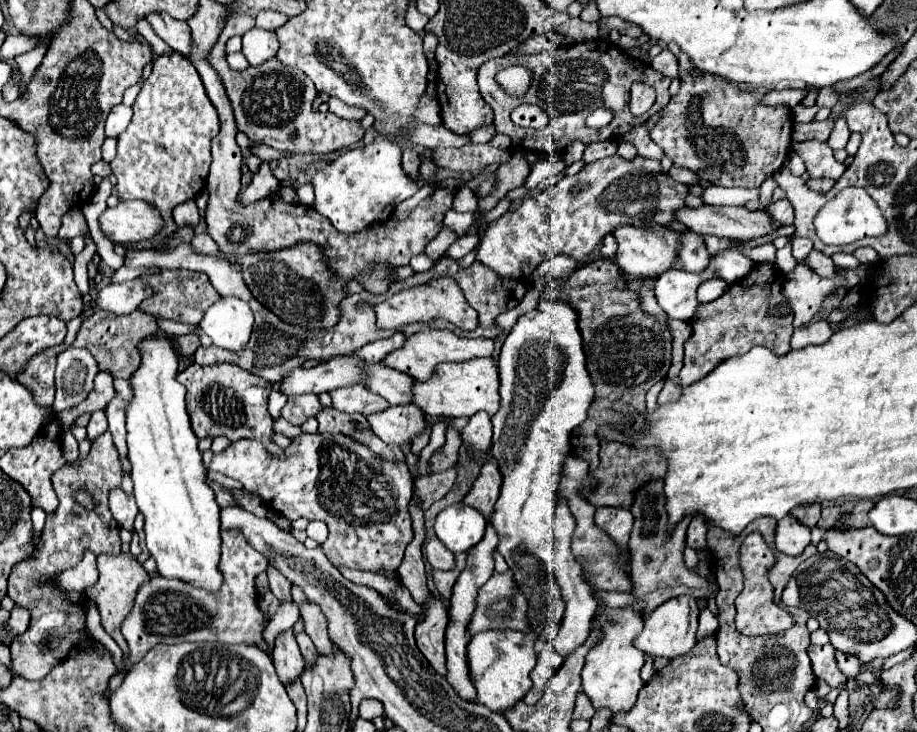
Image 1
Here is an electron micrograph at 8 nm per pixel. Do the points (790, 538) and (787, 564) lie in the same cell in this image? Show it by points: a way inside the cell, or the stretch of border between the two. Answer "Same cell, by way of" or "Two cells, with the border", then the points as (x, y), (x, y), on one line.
Two cells, with the border (774, 547), (783, 554), (788, 554), (789, 556), (798, 556), (799, 554), (802, 554), (805, 551), (805, 548), (811, 543)

